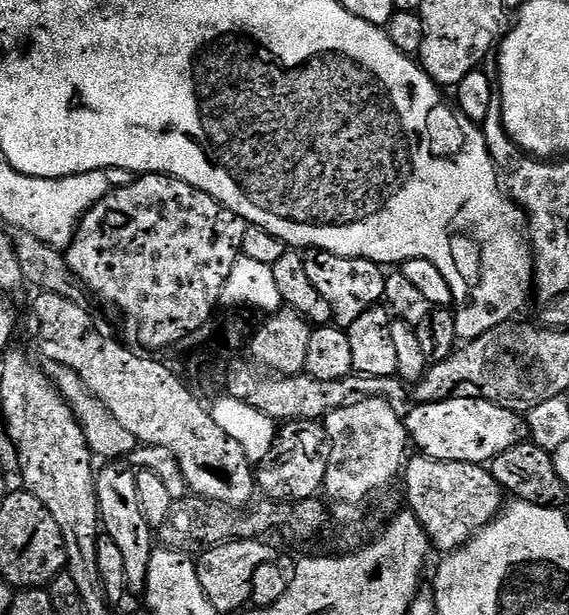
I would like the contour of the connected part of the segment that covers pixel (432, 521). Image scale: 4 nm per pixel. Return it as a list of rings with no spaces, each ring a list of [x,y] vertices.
[[[411,458],[404,467],[409,510],[413,511],[437,550],[439,547],[442,553],[456,551],[500,514],[504,506],[502,486],[480,463],[417,458]]]

